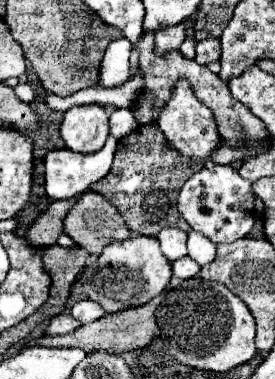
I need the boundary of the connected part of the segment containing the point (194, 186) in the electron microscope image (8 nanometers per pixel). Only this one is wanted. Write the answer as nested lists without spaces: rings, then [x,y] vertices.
[[[206,166],[186,180],[178,198],[178,212],[192,230],[204,232],[214,244],[230,244],[244,238],[254,226],[254,192],[230,166]]]

